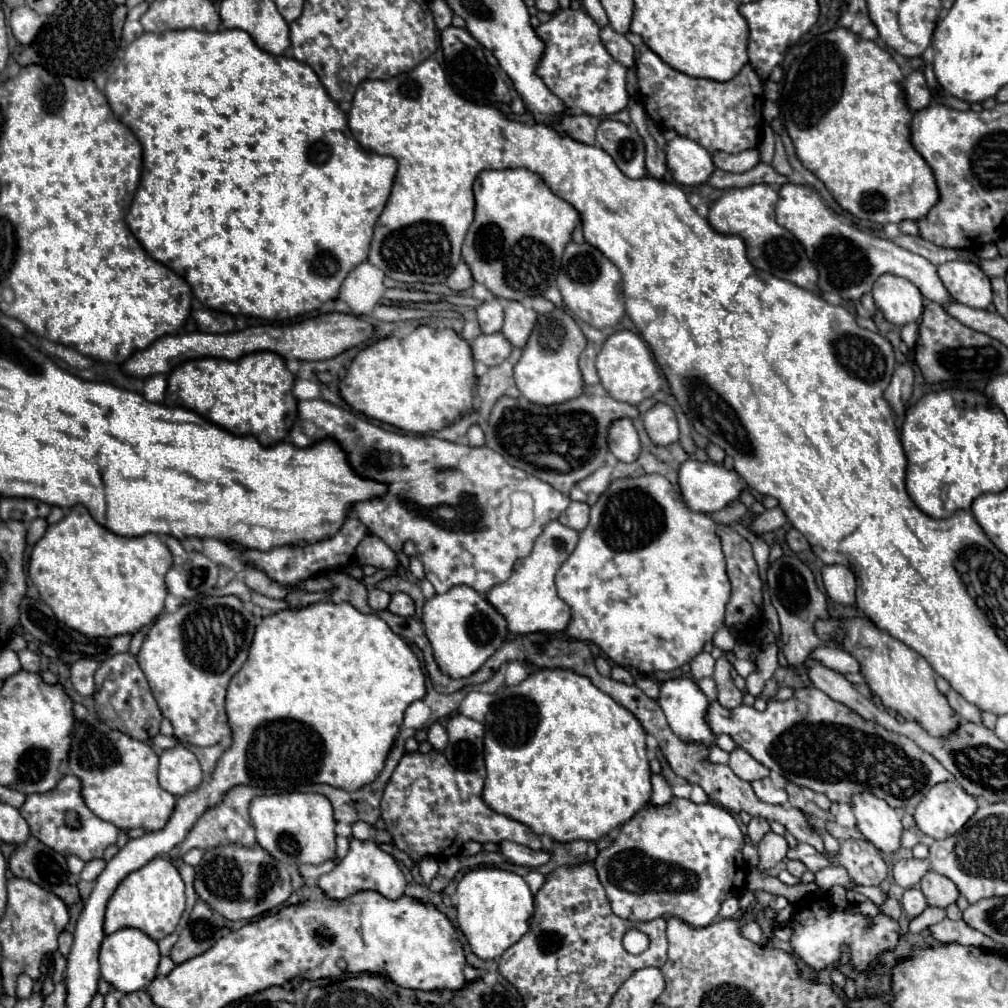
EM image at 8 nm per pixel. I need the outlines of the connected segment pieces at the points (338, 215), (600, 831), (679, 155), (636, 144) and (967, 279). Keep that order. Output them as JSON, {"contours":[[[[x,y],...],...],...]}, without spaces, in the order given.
{"contours":[[[[182,29],[166,33],[142,33],[136,37],[122,59],[126,71],[114,71],[110,75],[104,95],[114,115],[128,125],[138,141],[142,143],[143,167],[140,187],[134,194],[134,201],[126,215],[126,223],[134,237],[142,243],[146,253],[168,265],[174,273],[184,277],[192,287],[194,297],[220,313],[250,315],[268,321],[286,321],[296,315],[304,315],[320,309],[326,301],[332,301],[340,293],[344,277],[368,257],[372,227],[386,207],[392,191],[398,163],[394,157],[364,151],[352,137],[346,121],[346,113],[330,99],[318,75],[306,65],[290,57],[276,57],[256,47],[248,33],[242,29],[224,29],[216,33]]],[[[538,669],[526,681],[518,683],[516,687],[504,687],[496,695],[496,699],[486,715],[484,725],[486,725],[486,735],[484,735],[486,777],[484,793],[482,793],[484,803],[488,807],[496,809],[498,813],[504,813],[504,815],[528,825],[538,835],[548,835],[560,843],[574,841],[574,839],[598,841],[602,835],[606,835],[614,827],[620,827],[622,823],[630,821],[634,817],[634,813],[640,811],[650,801],[650,789],[652,789],[650,775],[652,773],[650,773],[650,765],[648,765],[648,757],[646,757],[644,729],[642,729],[640,721],[628,709],[624,709],[620,703],[616,703],[604,691],[596,689],[596,685],[592,685],[592,681],[588,681],[588,677],[580,677],[578,673],[572,673],[570,669]]],[[[674,137],[666,145],[668,171],[680,185],[704,185],[714,173],[712,155],[696,141],[686,137]]],[[[604,119],[596,131],[596,145],[614,159],[624,175],[632,179],[640,179],[646,175],[644,141],[630,125]]],[[[950,261],[938,265],[938,275],[954,301],[972,309],[986,309],[992,303],[990,279],[978,265],[966,261]]]]}

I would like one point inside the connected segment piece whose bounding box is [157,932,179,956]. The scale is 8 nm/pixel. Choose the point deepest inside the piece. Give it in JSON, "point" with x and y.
{"point":[166,944]}

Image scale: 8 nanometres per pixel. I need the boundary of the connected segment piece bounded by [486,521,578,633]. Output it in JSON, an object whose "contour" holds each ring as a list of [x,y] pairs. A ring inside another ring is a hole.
{"contour":[[[550,521],[536,539],[532,553],[516,563],[510,579],[494,585],[486,593],[486,599],[506,617],[512,633],[562,633],[570,625],[572,611],[558,597],[554,575],[574,551],[576,543],[578,533],[574,529],[568,529],[560,521]]]}

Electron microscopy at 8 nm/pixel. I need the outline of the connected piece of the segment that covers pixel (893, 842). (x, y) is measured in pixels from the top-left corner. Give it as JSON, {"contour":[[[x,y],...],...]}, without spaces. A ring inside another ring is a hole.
{"contour":[[[856,793],[852,797],[852,811],[856,815],[858,831],[880,851],[894,853],[900,847],[902,823],[884,799],[872,793]]]}

